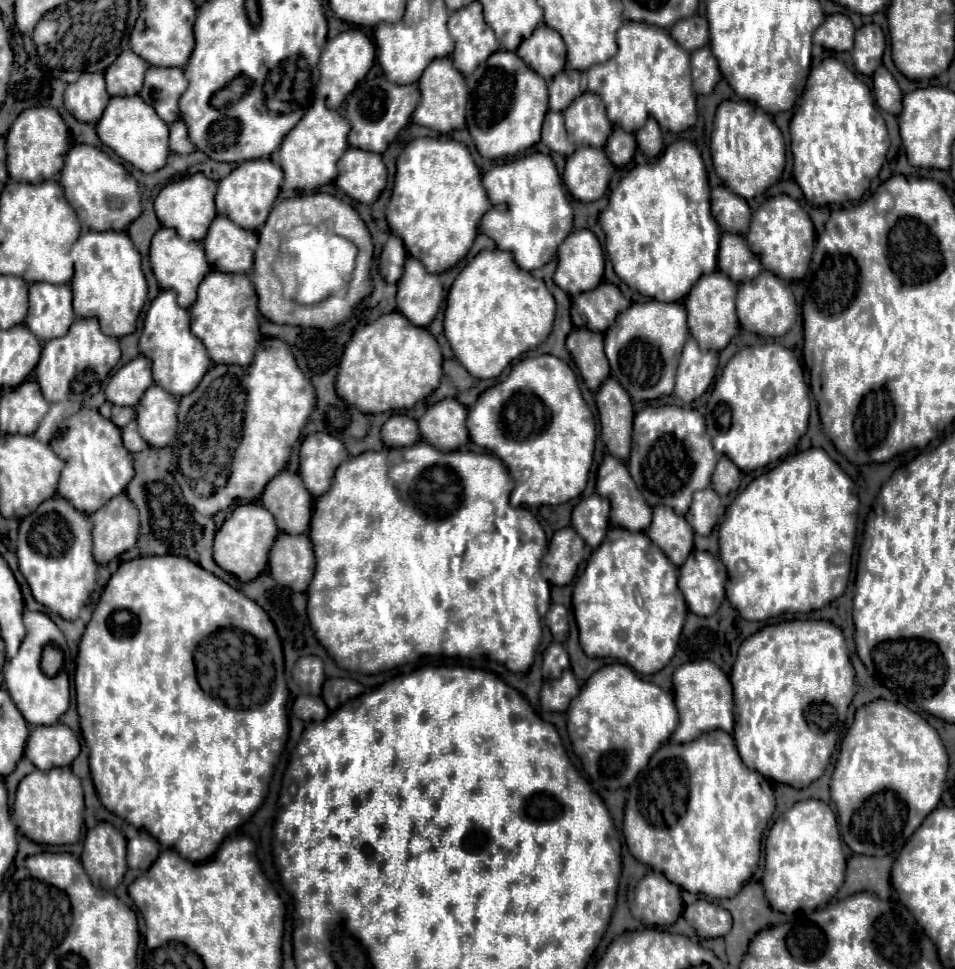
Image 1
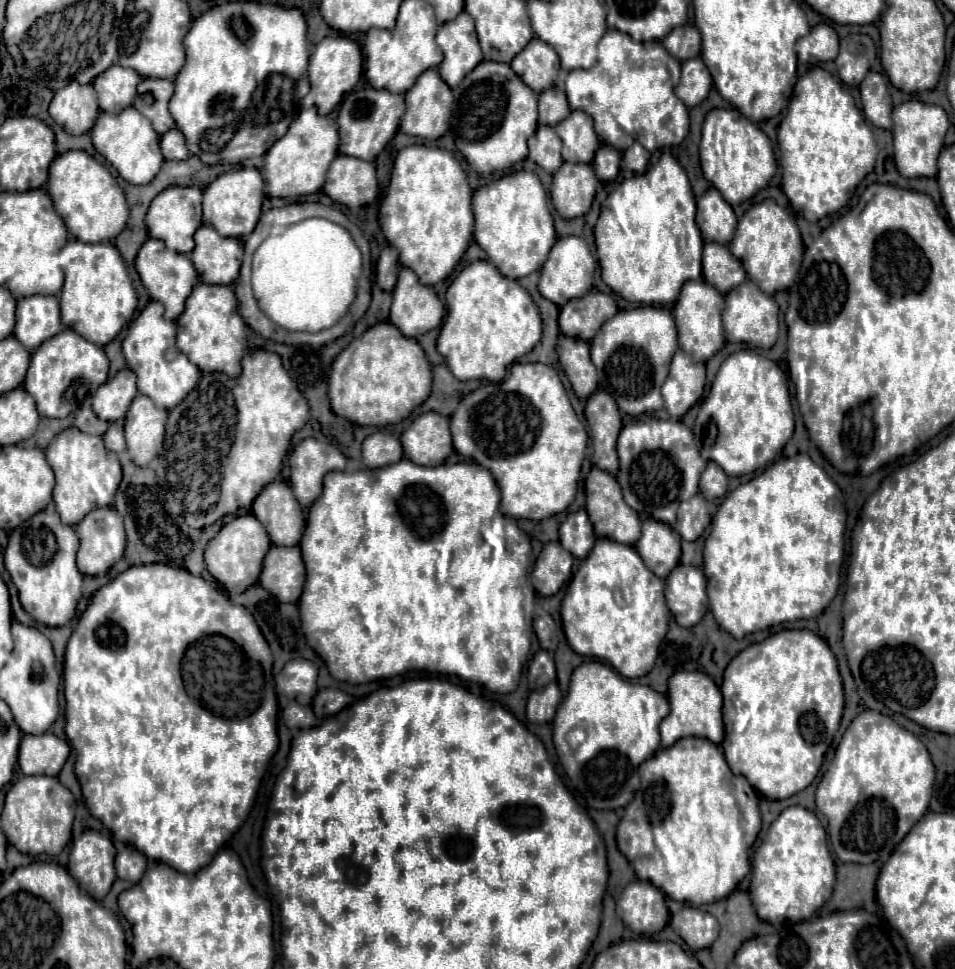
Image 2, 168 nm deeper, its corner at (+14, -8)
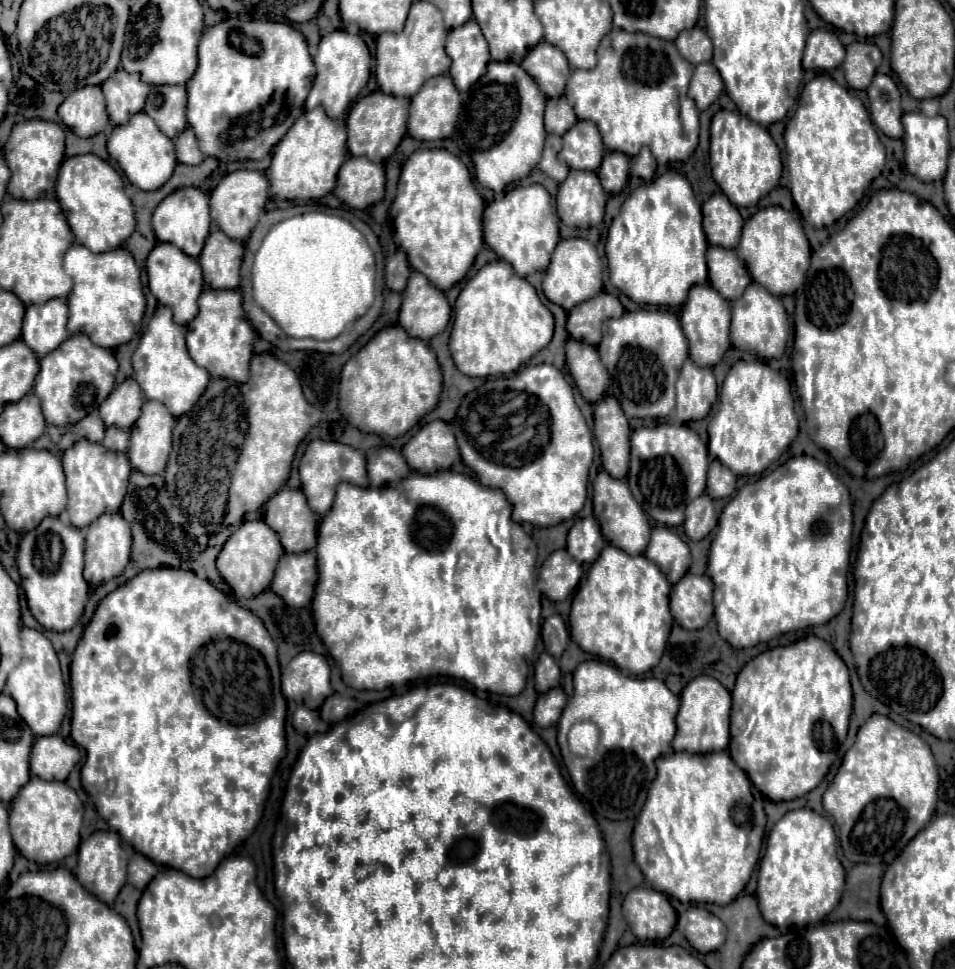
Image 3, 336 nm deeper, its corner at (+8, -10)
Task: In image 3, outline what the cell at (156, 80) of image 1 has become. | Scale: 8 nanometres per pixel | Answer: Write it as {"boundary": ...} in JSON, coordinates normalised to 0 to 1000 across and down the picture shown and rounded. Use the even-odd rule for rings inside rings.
{"boundary":[[[188,87],[157,91],[151,116],[163,124],[163,128],[176,142],[184,142],[184,138],[197,132],[193,114],[195,114],[195,89]]]}

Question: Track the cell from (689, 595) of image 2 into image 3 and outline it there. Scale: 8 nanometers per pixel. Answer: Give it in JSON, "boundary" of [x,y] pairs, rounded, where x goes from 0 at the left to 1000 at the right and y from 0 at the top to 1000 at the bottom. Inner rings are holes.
{"boundary":[[[718,592],[702,613],[702,630],[714,648],[731,650],[741,644],[746,638],[748,625],[746,625],[746,596],[743,596],[743,634],[741,634],[741,594],[729,594]]]}

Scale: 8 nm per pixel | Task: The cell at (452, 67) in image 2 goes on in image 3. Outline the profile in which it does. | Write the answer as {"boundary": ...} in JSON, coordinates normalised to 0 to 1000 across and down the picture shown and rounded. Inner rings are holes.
{"boundary":[[[498,21],[473,29],[467,41],[467,56],[473,60],[471,78],[482,95],[488,95],[509,72],[513,64],[511,43]]]}

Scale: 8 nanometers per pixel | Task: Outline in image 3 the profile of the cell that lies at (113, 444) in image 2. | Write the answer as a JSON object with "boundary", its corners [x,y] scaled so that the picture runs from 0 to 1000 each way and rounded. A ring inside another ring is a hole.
{"boundary":[[[121,440],[111,442],[111,450],[109,450],[107,458],[109,458],[113,464],[132,466],[132,464],[134,464],[134,444],[128,444],[128,442],[121,442]]]}

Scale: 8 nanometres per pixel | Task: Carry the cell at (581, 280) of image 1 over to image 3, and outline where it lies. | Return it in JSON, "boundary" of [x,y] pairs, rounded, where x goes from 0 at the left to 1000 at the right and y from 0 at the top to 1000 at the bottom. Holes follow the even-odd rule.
{"boundary":[[[612,246],[586,248],[580,262],[578,262],[578,270],[572,279],[568,299],[576,312],[588,316],[591,320],[597,320],[599,316],[614,312],[616,308],[622,308],[624,303],[628,303],[630,277],[628,277],[628,264],[626,264],[624,254]]]}

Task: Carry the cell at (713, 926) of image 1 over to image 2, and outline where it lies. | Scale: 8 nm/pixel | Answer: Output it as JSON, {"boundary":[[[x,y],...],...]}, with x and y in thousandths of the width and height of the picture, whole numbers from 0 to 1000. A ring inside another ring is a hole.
{"boundary":[[[716,935],[710,943],[706,943],[702,956],[725,980],[743,978],[746,972],[752,968],[750,947],[725,935]]]}

